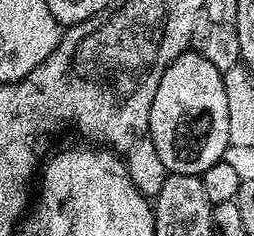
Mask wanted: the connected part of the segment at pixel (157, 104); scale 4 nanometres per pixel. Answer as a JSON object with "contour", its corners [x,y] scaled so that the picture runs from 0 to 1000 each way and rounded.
{"contour":[[[713,220],[669,267],[661,297],[646,297],[646,331],[630,331],[630,364],[614,364],[614,415],[598,415],[583,589],[614,619],[614,653],[630,653],[630,686],[646,686],[669,737],[791,746],[803,720],[819,720],[819,703],[850,703],[878,678],[886,636],[906,619],[898,428],[882,390],[878,309],[783,220]]]}

